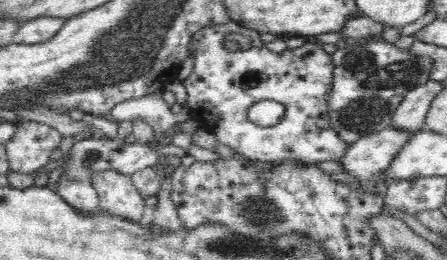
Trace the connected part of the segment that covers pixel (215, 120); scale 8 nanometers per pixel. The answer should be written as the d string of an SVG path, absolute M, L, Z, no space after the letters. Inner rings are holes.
M233 20L222 25L208 26L192 36L190 54L193 50L194 67L192 73L182 82L186 88L187 99L184 117L200 123L200 127L213 133L221 145L233 148L238 154L261 162L281 162L300 160L305 164L311 162L341 161L350 147L345 139L333 128L329 116L328 94L332 89L334 62L331 48L320 42L305 42L295 49L285 49L281 53L273 52L261 39L261 33L247 28ZM229 32L241 32L253 38L253 48L229 52L223 48L223 40ZM273 100L285 106L284 117L275 126L262 127L248 120L248 110L256 102Z

